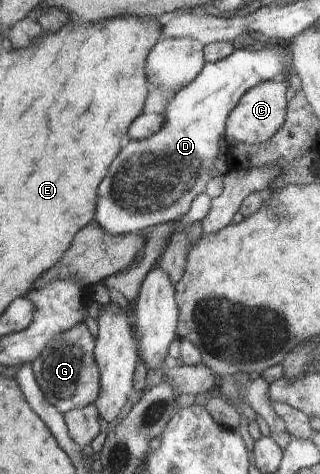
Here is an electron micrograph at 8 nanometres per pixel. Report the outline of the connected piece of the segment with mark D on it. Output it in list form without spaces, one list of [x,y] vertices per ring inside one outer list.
[[[285,41],[281,45],[267,49],[259,44],[249,49],[234,49],[223,60],[207,62],[202,73],[181,89],[170,102],[163,115],[162,129],[143,140],[130,140],[119,155],[107,167],[105,177],[99,183],[97,191],[96,223],[113,236],[122,234],[146,233],[158,224],[177,222],[187,214],[195,195],[205,192],[209,175],[214,169],[213,161],[223,151],[220,142],[227,143],[225,123],[229,113],[237,106],[241,97],[248,91],[268,80],[283,78],[290,71],[291,45]]]

